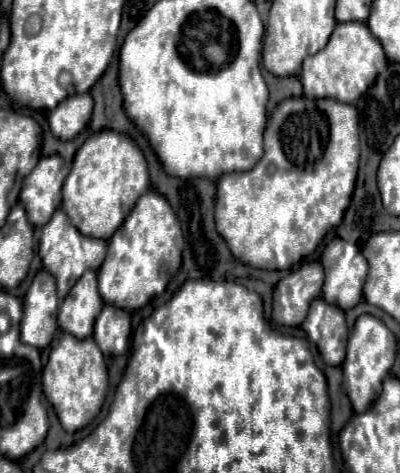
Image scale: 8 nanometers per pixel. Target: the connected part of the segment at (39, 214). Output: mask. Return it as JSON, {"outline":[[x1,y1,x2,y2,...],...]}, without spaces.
{"outline":[[43,156,29,176,23,180,19,202,25,206,33,226,45,226,49,216,61,204,61,186,71,166,59,156]]}

